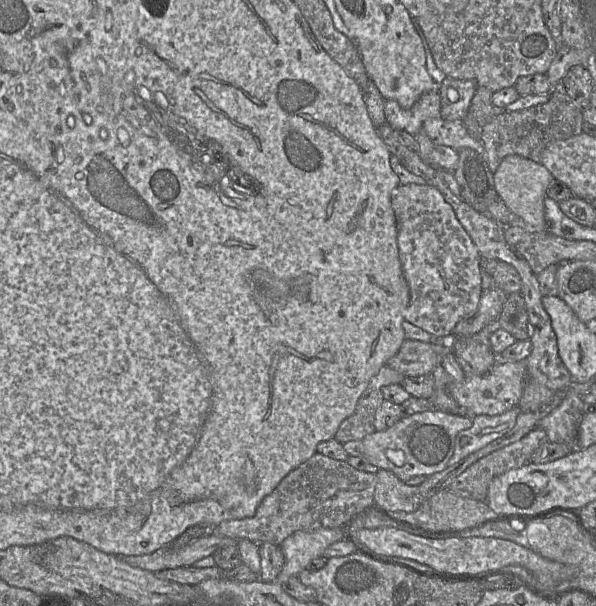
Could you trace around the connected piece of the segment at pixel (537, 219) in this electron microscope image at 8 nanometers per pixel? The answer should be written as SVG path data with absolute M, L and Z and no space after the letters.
M519 155L506 156L494 173L494 184L499 197L507 208L516 215L527 231L546 232L544 199L553 182L552 174L541 164Z

